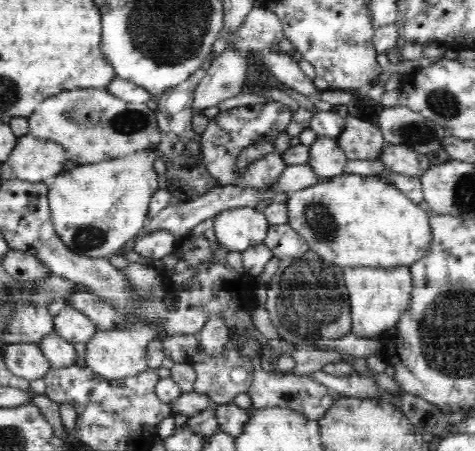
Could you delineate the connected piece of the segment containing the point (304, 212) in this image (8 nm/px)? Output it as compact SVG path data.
M341 174L327 181L319 181L311 187L289 194L286 201L289 225L315 253L329 265L347 267L375 267L380 270L409 269L415 261L423 259L431 251L430 212L411 201L394 185L381 181L379 176Z

